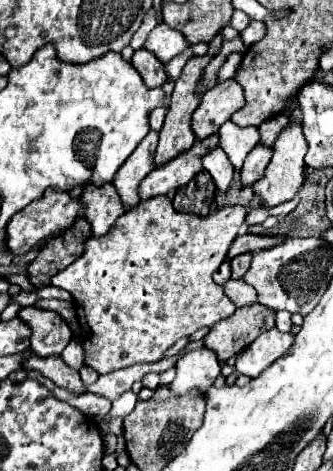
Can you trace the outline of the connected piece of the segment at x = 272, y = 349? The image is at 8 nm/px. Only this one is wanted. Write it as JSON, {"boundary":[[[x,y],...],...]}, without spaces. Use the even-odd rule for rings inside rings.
{"boundary":[[[277,328],[259,334],[257,340],[249,344],[243,354],[237,356],[235,370],[249,378],[257,378],[265,368],[269,368],[277,358],[281,358],[291,348],[293,340],[293,334],[283,334]]]}

